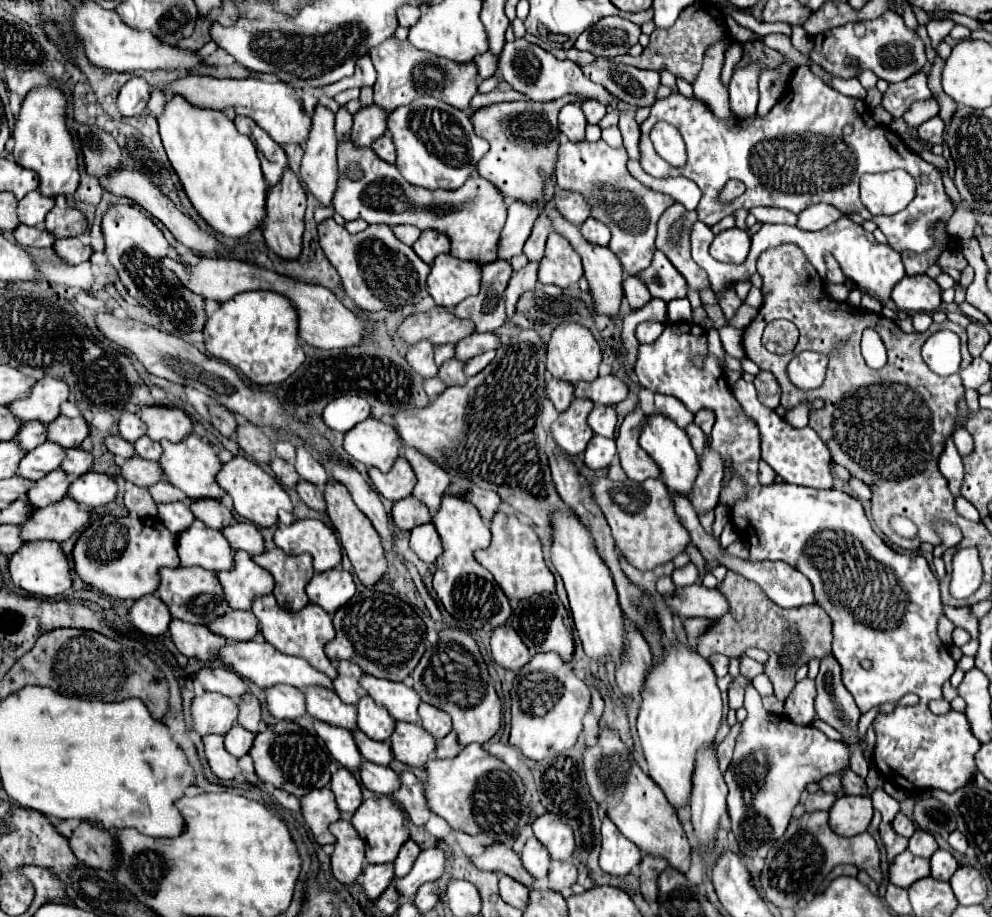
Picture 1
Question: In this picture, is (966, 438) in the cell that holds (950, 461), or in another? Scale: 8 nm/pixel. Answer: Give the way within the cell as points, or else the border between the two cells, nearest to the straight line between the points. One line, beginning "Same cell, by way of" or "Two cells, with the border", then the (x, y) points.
Two cells, with the border (951, 438), (953, 439), (954, 445), (956, 446), (958, 453), (963, 458)

